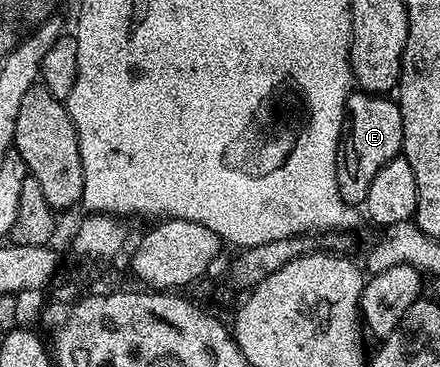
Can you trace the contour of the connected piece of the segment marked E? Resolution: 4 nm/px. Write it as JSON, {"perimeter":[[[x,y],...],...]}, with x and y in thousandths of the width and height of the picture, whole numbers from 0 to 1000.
{"perimeter":[[[798,251],[786,275],[786,324],[777,330],[777,368],[768,373],[768,455],[764,490],[773,512],[773,534],[791,559],[820,564],[836,534],[836,512],[852,485],[855,469],[882,447],[882,436],[907,428],[918,381],[918,327],[909,316],[909,294],[893,264],[864,256]]]}

